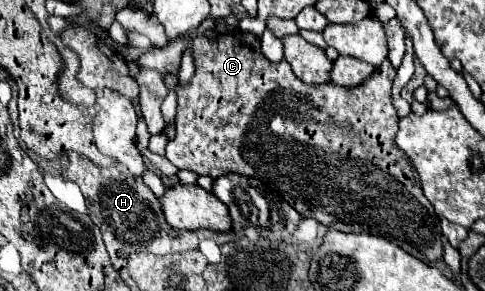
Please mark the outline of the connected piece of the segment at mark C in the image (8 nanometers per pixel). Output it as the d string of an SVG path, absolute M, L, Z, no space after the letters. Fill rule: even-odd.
M241 30L213 40L197 36L193 40L193 58L197 72L189 88L177 86L175 138L169 142L165 154L177 168L191 170L197 176L211 176L213 180L227 172L259 178L281 192L305 218L315 218L325 226L333 222L361 224L365 232L391 240L419 260L435 262L443 258L439 218L421 192L409 156L395 144L399 116L391 88L397 68L393 68L389 60L377 66L373 74L355 88L329 82L309 86L295 78L289 62L281 60L279 64L271 64L265 60L259 50L259 38Z

